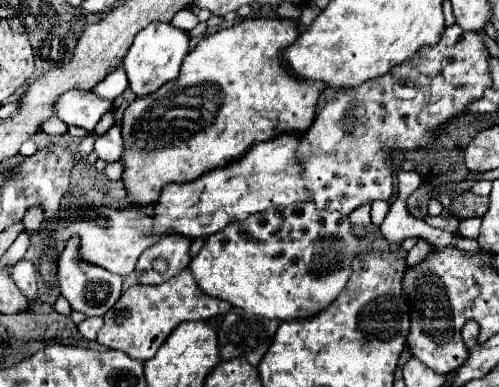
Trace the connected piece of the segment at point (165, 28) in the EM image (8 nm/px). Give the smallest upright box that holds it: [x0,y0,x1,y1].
[123,23,191,97]

